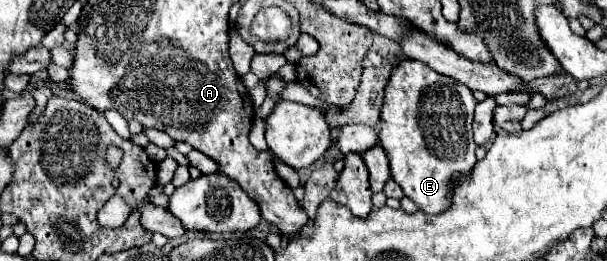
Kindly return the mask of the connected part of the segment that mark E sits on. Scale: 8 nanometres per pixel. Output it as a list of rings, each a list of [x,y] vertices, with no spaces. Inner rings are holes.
[[[402,61],[388,81],[380,145],[390,159],[392,179],[424,213],[444,213],[452,205],[454,185],[468,179],[476,165],[476,143],[472,141],[474,105],[476,99],[466,85],[436,73],[420,61]]]

